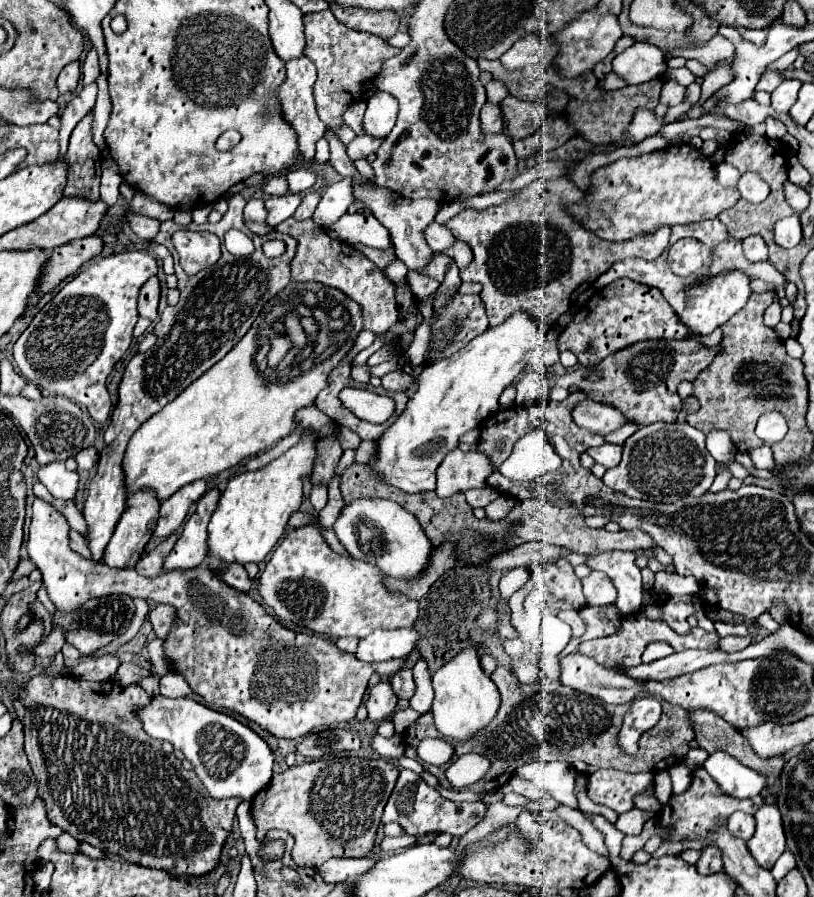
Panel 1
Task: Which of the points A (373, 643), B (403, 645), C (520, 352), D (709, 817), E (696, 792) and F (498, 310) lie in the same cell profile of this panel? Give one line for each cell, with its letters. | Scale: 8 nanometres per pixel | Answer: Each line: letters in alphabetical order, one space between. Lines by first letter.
A B
C
D E
F

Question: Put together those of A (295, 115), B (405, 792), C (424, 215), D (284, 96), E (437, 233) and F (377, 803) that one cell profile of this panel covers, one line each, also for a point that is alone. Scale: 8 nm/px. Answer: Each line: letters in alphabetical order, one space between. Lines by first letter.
A D
B
C
E
F

